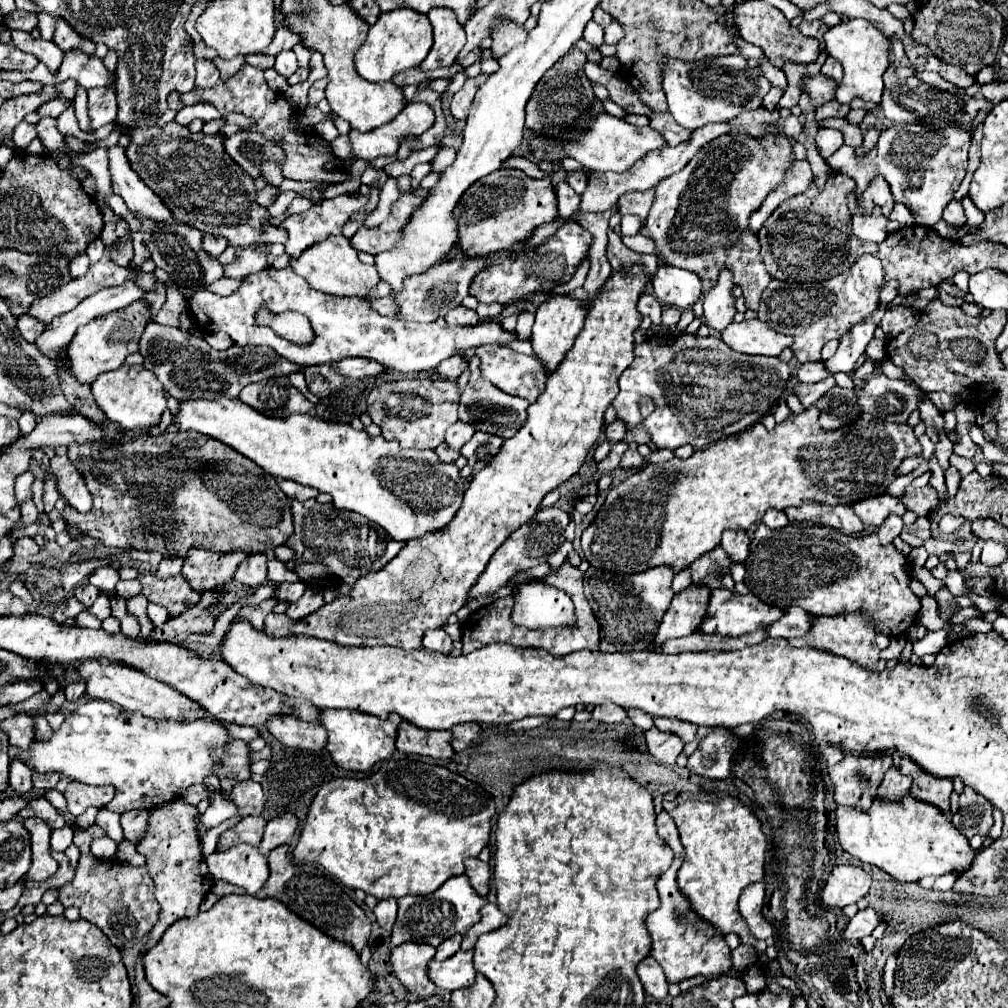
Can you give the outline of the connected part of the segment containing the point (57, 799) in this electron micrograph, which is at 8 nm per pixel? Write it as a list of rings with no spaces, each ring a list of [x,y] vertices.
[[[47,789],[47,791],[43,793],[43,797],[45,797],[59,813],[65,813],[65,811],[67,811],[67,801],[65,801],[65,797],[63,797],[61,791],[57,791],[57,789]]]

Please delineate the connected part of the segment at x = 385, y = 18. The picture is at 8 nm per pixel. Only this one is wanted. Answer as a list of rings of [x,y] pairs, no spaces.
[[[413,9],[387,11],[379,15],[375,25],[371,25],[365,43],[357,49],[355,67],[359,75],[367,81],[373,83],[389,81],[395,73],[421,65],[431,45],[433,45],[433,27],[423,13],[415,13]]]

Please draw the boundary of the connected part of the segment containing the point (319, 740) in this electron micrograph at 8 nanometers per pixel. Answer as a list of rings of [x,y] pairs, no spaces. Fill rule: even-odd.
[[[277,715],[267,721],[267,729],[283,745],[293,749],[323,751],[327,745],[327,731],[323,725],[311,725],[295,715]]]

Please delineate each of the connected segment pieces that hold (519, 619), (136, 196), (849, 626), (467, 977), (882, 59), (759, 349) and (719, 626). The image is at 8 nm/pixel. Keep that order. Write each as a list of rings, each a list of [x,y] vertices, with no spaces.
[[[525,579],[513,585],[513,613],[511,621],[519,627],[527,629],[549,629],[549,627],[561,627],[561,625],[575,625],[575,605],[571,597],[539,579]]]
[[[113,145],[109,147],[109,171],[111,171],[111,181],[113,181],[113,191],[123,197],[127,207],[135,213],[143,213],[155,223],[169,223],[169,225],[181,225],[171,213],[171,209],[155,195],[131,169],[127,157],[125,157],[125,147]]]
[[[859,613],[835,615],[835,617],[815,617],[815,627],[811,627],[811,633],[801,639],[791,639],[789,643],[803,645],[803,647],[815,647],[815,649],[821,649],[821,651],[827,651],[833,655],[841,655],[869,671],[877,671],[879,649],[875,645],[875,629],[871,623],[863,621],[863,617],[859,617]]]
[[[459,951],[447,961],[429,963],[429,979],[443,991],[455,991],[471,987],[475,981],[473,951]]]
[[[847,19],[835,27],[829,27],[823,39],[827,55],[843,65],[843,81],[837,87],[835,99],[839,103],[851,103],[853,99],[879,103],[883,91],[883,73],[889,65],[889,39],[863,19]]]
[[[745,319],[741,323],[733,321],[727,329],[721,331],[721,339],[733,351],[747,355],[777,357],[785,347],[791,347],[791,337],[769,329],[759,319],[751,319],[751,321]]]
[[[715,589],[711,591],[707,621],[703,621],[701,631],[739,637],[759,627],[769,627],[781,615],[785,615],[783,609],[759,601],[753,593],[739,595],[727,589]]]

